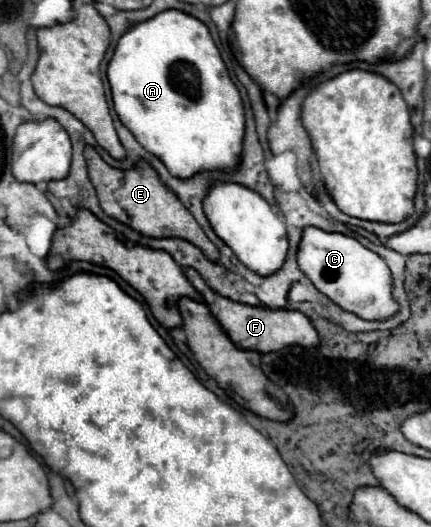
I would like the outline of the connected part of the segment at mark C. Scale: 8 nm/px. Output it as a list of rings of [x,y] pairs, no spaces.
[[[308,226],[302,232],[296,260],[306,278],[346,312],[352,312],[364,320],[380,320],[392,316],[398,310],[398,304],[390,294],[392,276],[386,262],[352,236]]]

